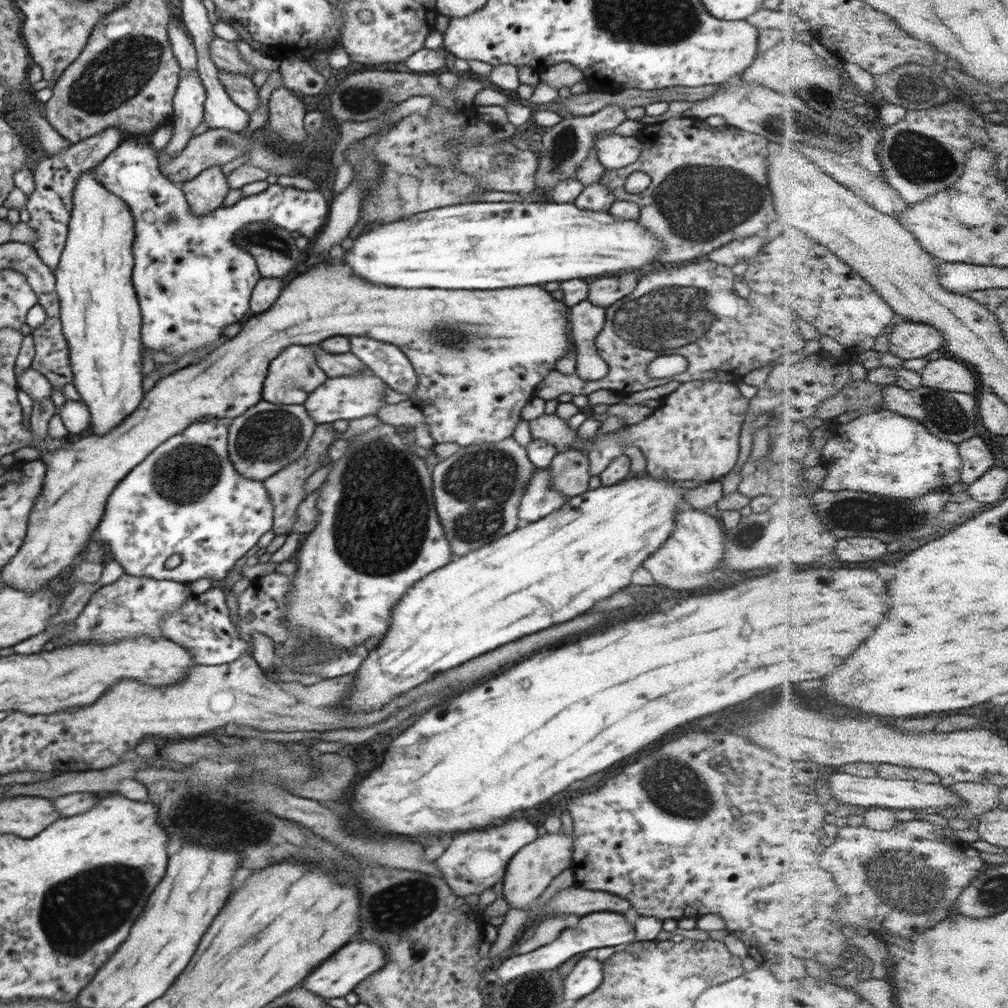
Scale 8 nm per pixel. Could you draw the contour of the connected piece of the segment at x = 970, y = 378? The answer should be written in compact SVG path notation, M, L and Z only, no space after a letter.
M940 357L930 361L923 372L925 386L951 390L952 392L967 392L972 394L978 388L978 378L963 361Z

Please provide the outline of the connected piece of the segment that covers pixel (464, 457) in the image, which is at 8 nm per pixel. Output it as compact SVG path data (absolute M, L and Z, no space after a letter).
M512 436L500 442L482 442L460 447L460 450L442 459L432 468L434 508L438 512L438 520L445 530L446 540L454 556L462 557L474 550L482 549L520 526L518 505L534 473L535 466L529 459L526 448L519 445Z

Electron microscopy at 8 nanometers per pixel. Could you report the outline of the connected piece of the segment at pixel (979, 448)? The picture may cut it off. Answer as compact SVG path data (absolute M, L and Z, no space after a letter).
M980 434L964 441L961 444L961 453L965 460L962 480L966 485L974 485L974 482L979 482L996 464L994 452L990 450L988 442Z

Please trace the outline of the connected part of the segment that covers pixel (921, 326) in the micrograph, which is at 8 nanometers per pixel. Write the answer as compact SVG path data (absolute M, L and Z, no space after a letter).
M900 319L888 334L890 352L904 360L924 358L936 350L946 348L946 335L934 325Z

